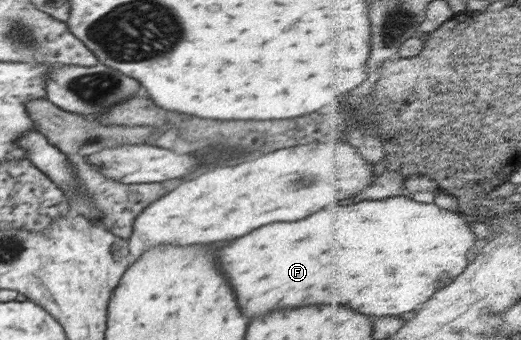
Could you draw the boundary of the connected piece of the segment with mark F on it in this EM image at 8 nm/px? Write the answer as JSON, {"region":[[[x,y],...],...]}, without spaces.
{"region":[[[408,195],[390,197],[384,201],[362,201],[358,205],[348,205],[348,207],[326,207],[298,223],[270,223],[266,227],[260,227],[240,239],[234,239],[232,243],[222,246],[220,255],[218,255],[218,263],[220,269],[224,271],[226,279],[230,281],[232,289],[236,291],[236,301],[240,305],[240,311],[244,313],[244,317],[260,317],[264,313],[272,313],[272,311],[280,311],[280,309],[288,309],[288,307],[306,307],[306,305],[326,305],[326,303],[344,303],[364,315],[376,315],[376,317],[384,317],[384,315],[404,315],[408,311],[414,311],[420,303],[430,301],[440,289],[442,289],[442,275],[444,275],[444,287],[452,285],[454,279],[459,278],[466,267],[473,262],[472,249],[476,247],[483,232],[479,225],[470,220],[467,215],[454,210],[442,208],[438,203],[420,203],[416,199],[410,198]]]}

